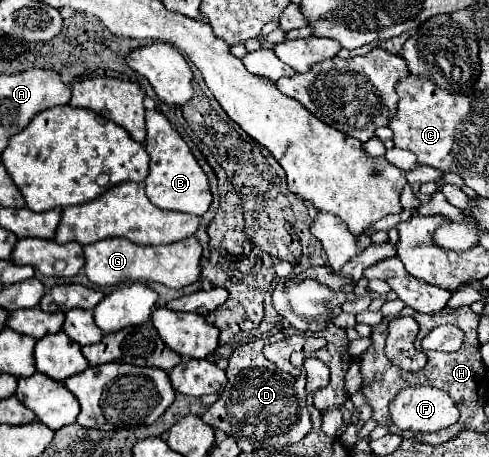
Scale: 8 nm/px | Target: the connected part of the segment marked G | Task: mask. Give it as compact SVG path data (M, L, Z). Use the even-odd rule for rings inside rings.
M196 236L166 246L136 246L126 238L106 238L84 246L84 272L96 286L116 286L128 282L160 282L168 288L184 288L200 276L202 246Z

